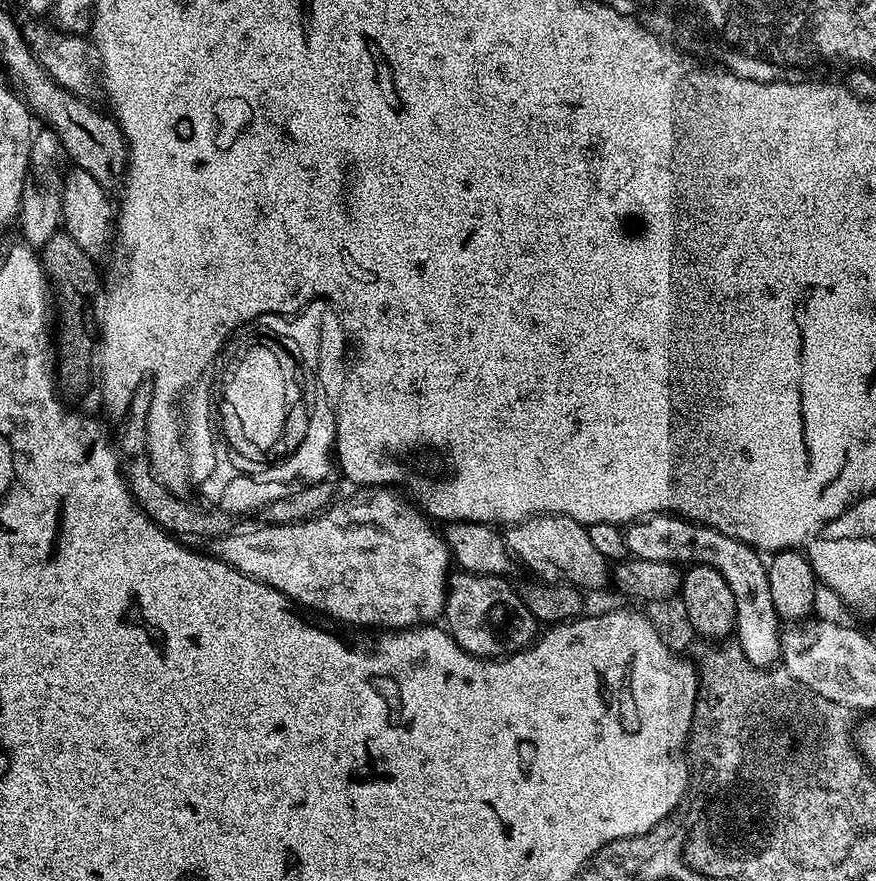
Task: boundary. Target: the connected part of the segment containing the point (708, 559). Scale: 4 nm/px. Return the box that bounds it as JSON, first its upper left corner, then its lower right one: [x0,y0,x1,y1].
[624,514,782,669]

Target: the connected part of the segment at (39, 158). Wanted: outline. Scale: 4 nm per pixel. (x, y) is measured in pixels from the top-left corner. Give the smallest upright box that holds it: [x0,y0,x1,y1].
[18,130,66,250]

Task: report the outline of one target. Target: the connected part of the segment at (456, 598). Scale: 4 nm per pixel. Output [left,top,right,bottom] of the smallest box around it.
[443,571,538,658]

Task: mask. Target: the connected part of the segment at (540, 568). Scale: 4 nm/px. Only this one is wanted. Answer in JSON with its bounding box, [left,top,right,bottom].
[506,514,610,589]

